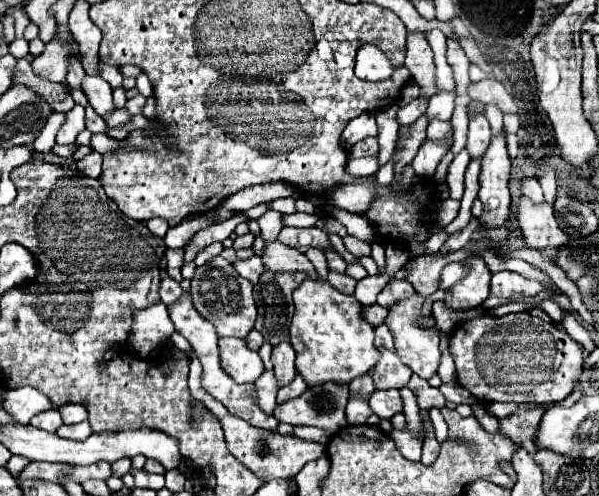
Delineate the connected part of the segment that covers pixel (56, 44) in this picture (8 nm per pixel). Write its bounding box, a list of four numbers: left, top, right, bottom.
[32,34,82,80]

